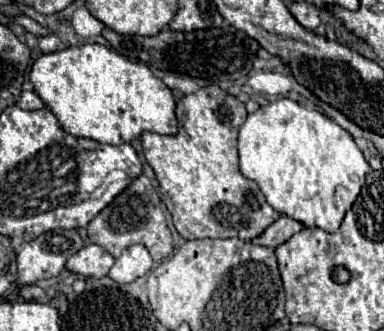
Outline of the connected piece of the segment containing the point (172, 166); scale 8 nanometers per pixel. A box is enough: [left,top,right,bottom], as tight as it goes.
[141,86,279,240]

